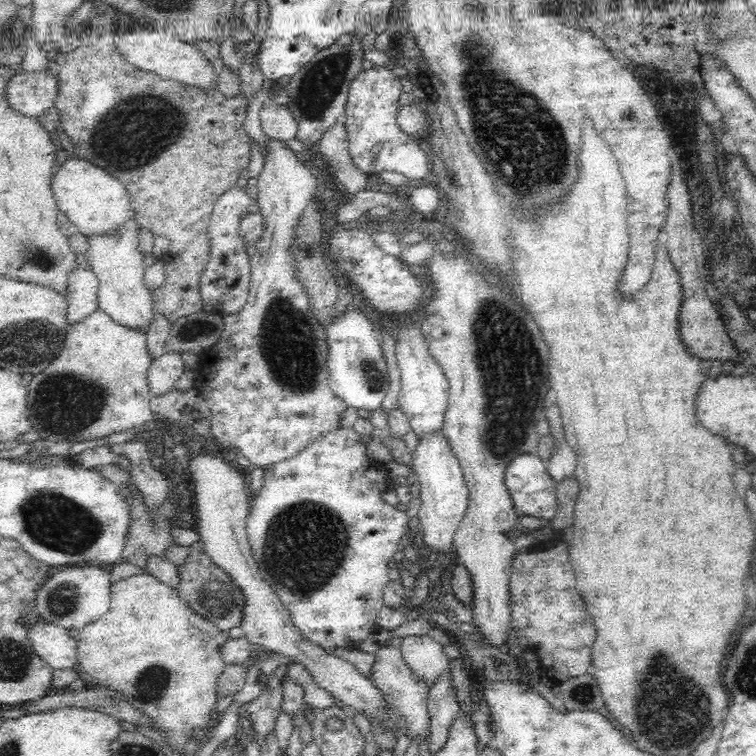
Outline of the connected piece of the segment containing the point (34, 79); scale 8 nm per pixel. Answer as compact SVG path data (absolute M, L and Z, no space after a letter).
M22 71L8 81L8 103L21 114L38 117L55 106L59 93L57 74Z

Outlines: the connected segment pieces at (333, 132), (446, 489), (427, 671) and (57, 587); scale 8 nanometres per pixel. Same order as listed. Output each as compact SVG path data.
M343 120L330 126L317 144L317 149L329 161L331 170L345 186L346 192L354 195L365 189L368 176L354 167L348 147L349 139Z
M443 427L417 435L416 450L412 454L412 470L420 484L421 508L417 514L420 527L423 528L423 542L432 552L450 554L454 551L453 536L464 516L468 504L469 492L463 477L460 461L452 451L452 443L444 435Z
M424 634L423 636L407 636L397 641L406 665L414 671L418 678L431 683L449 666L449 658L443 652L443 646Z
M84 563L53 569L36 592L39 614L48 621L68 630L81 629L109 612L112 587L111 568Z

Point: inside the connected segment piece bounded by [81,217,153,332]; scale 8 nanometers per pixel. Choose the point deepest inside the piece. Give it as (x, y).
(115, 257)

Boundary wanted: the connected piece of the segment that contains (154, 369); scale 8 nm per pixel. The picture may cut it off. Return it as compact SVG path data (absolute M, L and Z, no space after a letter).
M177 352L164 353L150 364L147 376L149 392L154 396L166 394L174 389L183 373L185 369L181 355Z

